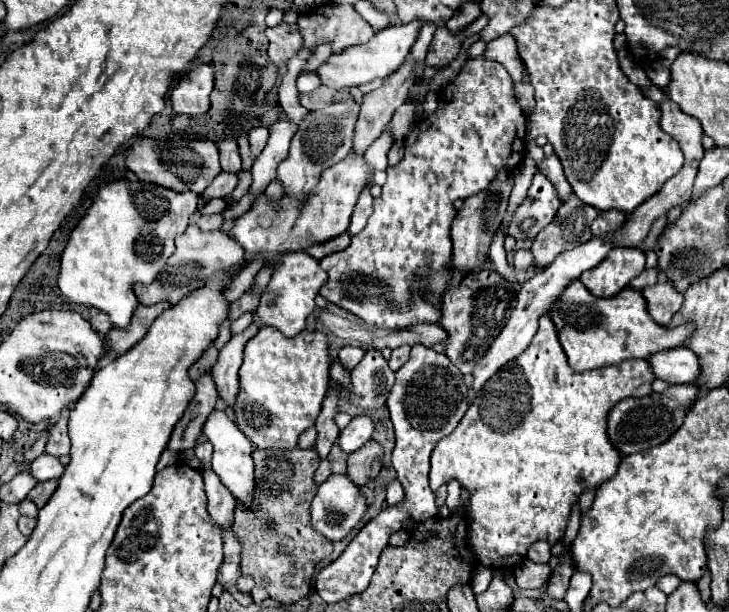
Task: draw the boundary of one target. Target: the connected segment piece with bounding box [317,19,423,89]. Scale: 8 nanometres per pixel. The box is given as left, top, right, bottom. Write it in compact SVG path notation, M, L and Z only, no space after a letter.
M413 19L407 25L389 25L389 27L381 29L381 31L377 31L369 43L357 45L357 47L349 47L349 51L343 51L341 55L331 55L317 69L317 73L321 77L321 83L327 85L327 87L331 87L331 89L341 89L341 87L365 85L365 83L377 79L377 77L389 77L407 59L413 43L419 37L421 25L423 25L421 19Z

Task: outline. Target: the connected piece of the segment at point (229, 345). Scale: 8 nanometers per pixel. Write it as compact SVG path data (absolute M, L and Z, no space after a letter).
M253 321L243 333L233 335L219 351L219 359L211 369L213 379L219 387L219 397L223 397L229 405L235 403L235 397L239 393L239 367L243 363L243 349L247 341L253 335L257 335L257 331L259 331L259 323Z

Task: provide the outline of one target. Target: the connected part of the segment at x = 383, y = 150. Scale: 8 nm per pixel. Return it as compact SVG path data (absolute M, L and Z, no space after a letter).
M389 129L383 131L383 135L376 139L363 153L365 163L375 171L375 169L385 169L387 167L387 153L393 145L393 137L389 135Z

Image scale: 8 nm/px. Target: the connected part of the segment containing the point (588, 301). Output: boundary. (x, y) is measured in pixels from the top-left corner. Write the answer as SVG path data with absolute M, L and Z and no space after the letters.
M573 281L573 285L561 293L553 311L549 311L549 317L557 323L563 351L567 353L569 365L575 371L601 369L627 359L649 359L659 351L683 347L685 341L695 333L693 321L673 329L653 321L645 297L633 287L627 287L613 299L597 299L589 295L579 281Z

